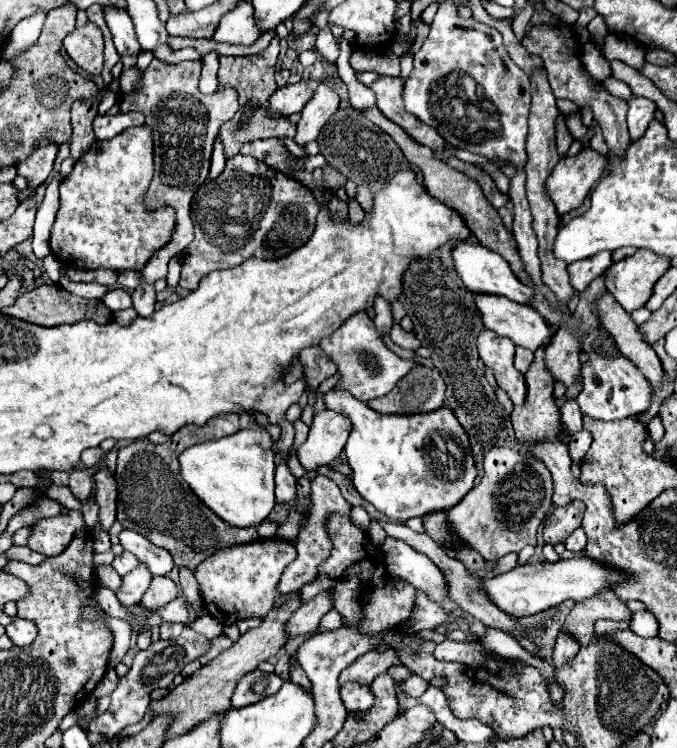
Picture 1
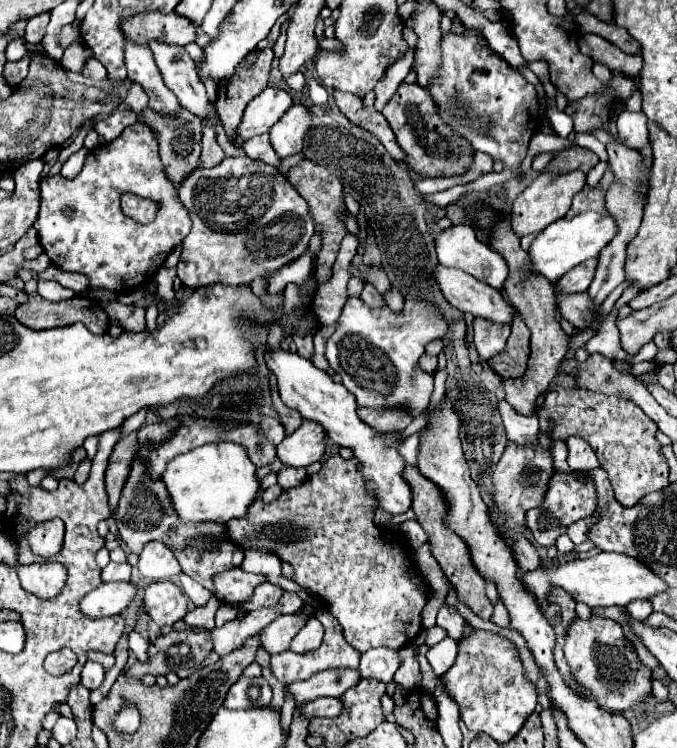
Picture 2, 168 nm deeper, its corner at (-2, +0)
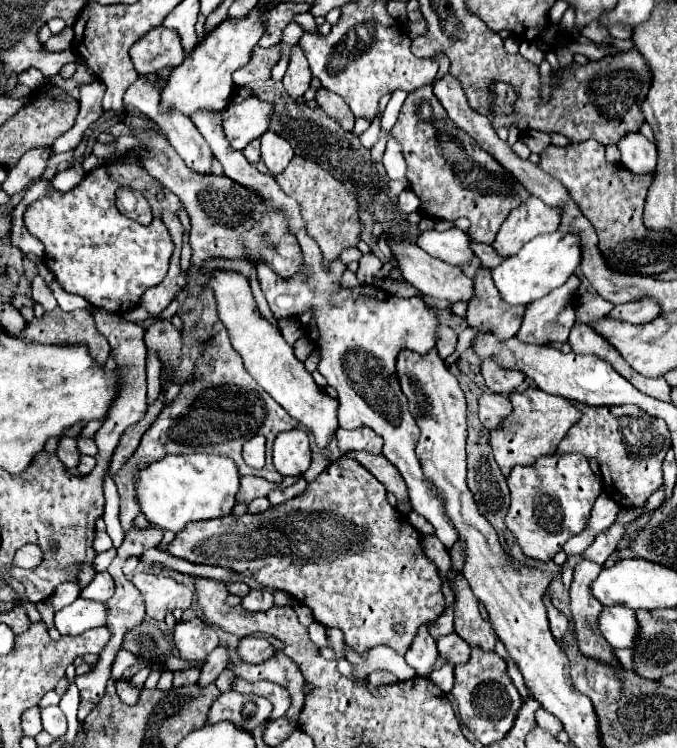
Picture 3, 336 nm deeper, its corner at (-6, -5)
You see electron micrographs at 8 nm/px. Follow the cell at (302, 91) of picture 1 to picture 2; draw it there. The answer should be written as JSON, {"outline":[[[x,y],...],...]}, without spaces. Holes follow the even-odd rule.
{"outline":[[[268,87],[258,97],[254,97],[242,115],[242,121],[238,125],[238,139],[246,141],[250,137],[268,133],[268,129],[286,113],[286,109],[292,105],[292,97],[282,91]]]}

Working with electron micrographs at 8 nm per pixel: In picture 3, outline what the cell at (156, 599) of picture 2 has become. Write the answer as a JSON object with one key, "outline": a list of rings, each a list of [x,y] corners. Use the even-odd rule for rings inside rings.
{"outline":[[[138,572],[132,578],[132,584],[142,592],[144,602],[146,602],[146,614],[160,624],[164,622],[168,612],[174,612],[176,608],[188,610],[194,598],[194,592],[176,582],[174,578],[166,576],[154,576],[154,574],[144,574]]]}

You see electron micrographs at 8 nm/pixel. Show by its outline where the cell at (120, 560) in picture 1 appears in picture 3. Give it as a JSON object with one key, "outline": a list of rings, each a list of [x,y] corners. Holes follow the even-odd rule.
{"outline":[[[100,572],[94,576],[90,586],[80,592],[80,596],[90,598],[90,600],[98,600],[98,602],[108,602],[112,598],[114,590],[116,590],[114,578],[108,572]]]}

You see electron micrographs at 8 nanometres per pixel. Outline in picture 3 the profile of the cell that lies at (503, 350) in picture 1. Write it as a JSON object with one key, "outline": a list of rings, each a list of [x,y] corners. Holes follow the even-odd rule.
{"outline":[[[486,268],[476,274],[474,290],[476,294],[474,302],[468,302],[466,322],[476,330],[476,336],[492,334],[498,340],[514,338],[524,318],[524,306],[506,304]]]}

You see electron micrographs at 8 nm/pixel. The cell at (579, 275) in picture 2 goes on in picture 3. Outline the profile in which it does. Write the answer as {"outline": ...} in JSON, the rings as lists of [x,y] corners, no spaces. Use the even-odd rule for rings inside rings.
{"outline":[[[568,278],[558,290],[546,294],[538,302],[526,306],[524,322],[516,334],[520,342],[528,344],[548,344],[566,342],[570,328],[576,322],[574,294],[580,288],[580,278]]]}

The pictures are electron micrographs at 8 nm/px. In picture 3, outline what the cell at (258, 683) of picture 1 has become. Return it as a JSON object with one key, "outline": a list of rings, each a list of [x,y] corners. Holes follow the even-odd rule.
{"outline":[[[226,692],[220,694],[214,706],[210,708],[210,724],[228,720],[252,732],[256,726],[264,724],[270,718],[270,712],[270,702],[258,694]]]}

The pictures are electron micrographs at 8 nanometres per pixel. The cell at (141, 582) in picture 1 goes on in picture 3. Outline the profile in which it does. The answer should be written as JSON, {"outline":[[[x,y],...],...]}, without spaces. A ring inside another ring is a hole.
{"outline":[[[76,598],[70,606],[62,608],[54,616],[54,626],[60,634],[82,634],[90,628],[106,626],[108,606],[106,602]]]}

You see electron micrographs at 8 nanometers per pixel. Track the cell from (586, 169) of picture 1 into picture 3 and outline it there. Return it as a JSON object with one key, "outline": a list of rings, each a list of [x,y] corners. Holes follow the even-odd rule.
{"outline":[[[530,196],[526,202],[514,208],[514,212],[506,218],[502,230],[498,232],[494,248],[502,256],[514,256],[520,252],[522,244],[530,242],[538,234],[558,230],[560,220],[562,220],[562,210],[558,206],[552,208],[544,204],[540,198]]]}

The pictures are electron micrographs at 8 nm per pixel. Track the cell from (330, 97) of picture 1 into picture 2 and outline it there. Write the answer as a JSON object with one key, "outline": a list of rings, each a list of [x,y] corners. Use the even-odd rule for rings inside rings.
{"outline":[[[292,105],[268,131],[270,145],[280,159],[300,153],[302,139],[310,129],[310,113],[304,105]]]}

